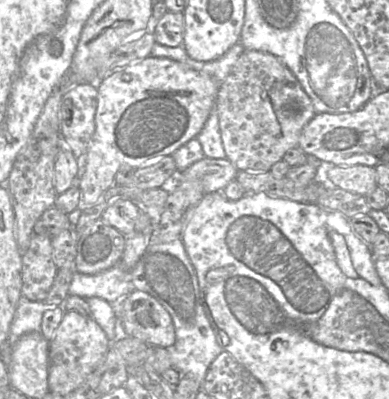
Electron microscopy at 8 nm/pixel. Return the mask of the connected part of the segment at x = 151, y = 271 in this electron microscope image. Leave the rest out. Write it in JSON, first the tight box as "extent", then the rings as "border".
{"extent":[68,239,223,383],"border":[[[182,239],[161,243],[152,241],[135,267],[124,270],[119,264],[94,275],[75,272],[68,294],[84,299],[98,297],[109,303],[120,302],[133,291],[153,296],[170,314],[175,328],[175,343],[169,349],[173,368],[182,376],[203,383],[211,363],[223,351],[205,314],[195,269]]]}

